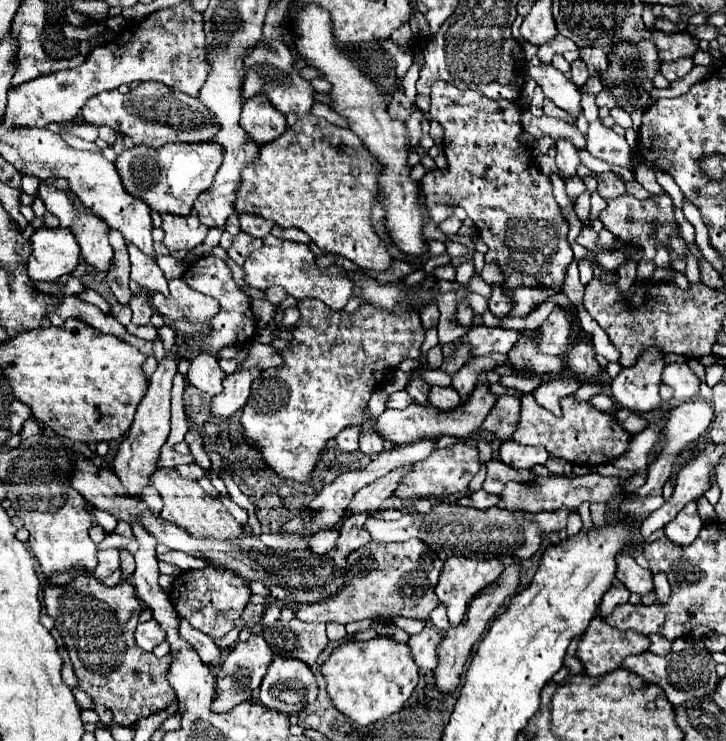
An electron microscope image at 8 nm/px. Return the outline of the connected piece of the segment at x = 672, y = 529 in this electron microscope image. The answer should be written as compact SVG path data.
M689 502L679 514L675 520L671 520L667 526L665 526L665 536L675 542L675 544L691 544L695 540L695 536L699 534L699 530L703 528L703 522L697 514L697 504L695 502Z

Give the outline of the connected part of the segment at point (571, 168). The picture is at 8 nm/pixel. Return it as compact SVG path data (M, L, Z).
M557 138L555 148L557 148L555 160L557 160L559 170L563 172L563 178L575 176L577 174L577 166L581 164L581 158L579 158L577 148L571 144L569 138Z

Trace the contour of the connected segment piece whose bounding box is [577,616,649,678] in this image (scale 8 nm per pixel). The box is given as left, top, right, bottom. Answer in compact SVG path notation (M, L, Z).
M595 616L583 634L577 656L589 676L603 676L617 670L627 656L649 650L649 638L635 630L617 630Z

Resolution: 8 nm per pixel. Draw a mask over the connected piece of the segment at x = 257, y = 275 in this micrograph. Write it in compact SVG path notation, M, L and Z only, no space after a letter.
M271 234L263 240L263 246L259 250L249 254L247 262L243 264L243 272L245 272L245 282L251 288L265 290L273 284L279 284L287 290L289 296L293 296L297 300L319 298L331 310L343 310L343 306L347 304L347 300L353 294L353 286L351 286L351 282L347 282L347 278L343 278L343 274L347 274L347 272L341 266L333 264L327 268L319 268L315 264L315 254L309 250L307 244L285 242Z

